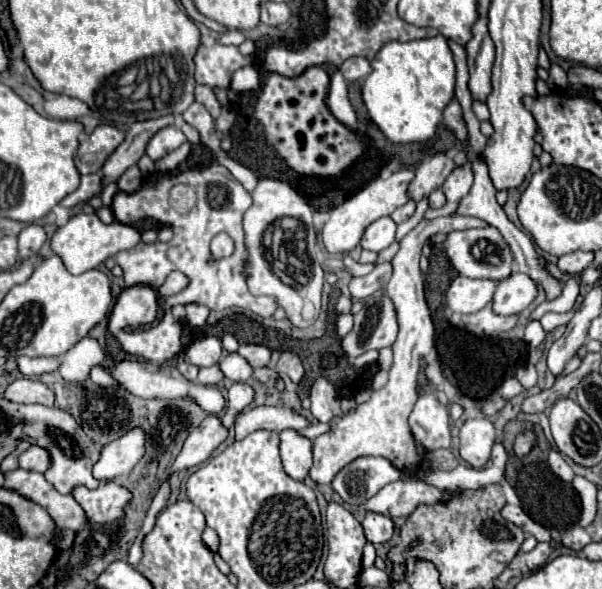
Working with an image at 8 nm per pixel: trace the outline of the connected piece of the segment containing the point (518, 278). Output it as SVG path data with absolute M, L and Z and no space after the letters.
M514 272L508 280L502 280L494 292L494 312L502 316L520 314L526 306L534 302L538 294L538 284L524 276L522 272Z

